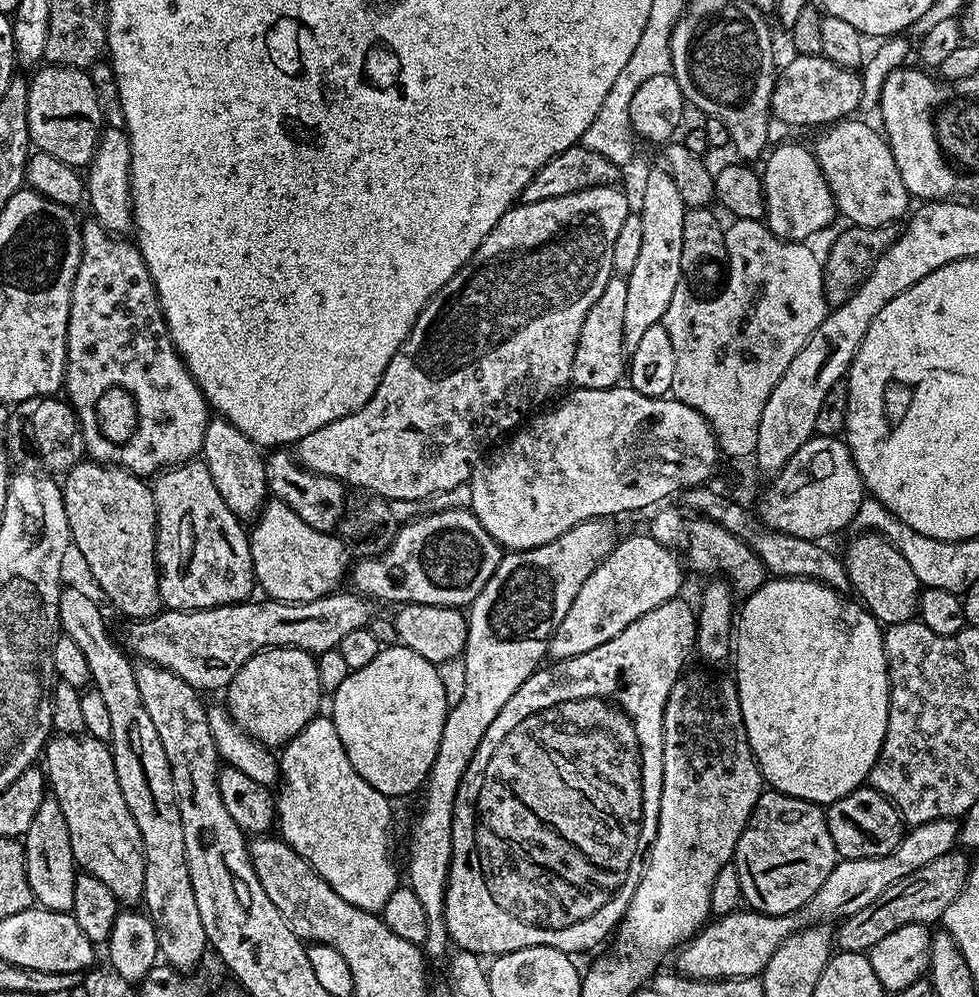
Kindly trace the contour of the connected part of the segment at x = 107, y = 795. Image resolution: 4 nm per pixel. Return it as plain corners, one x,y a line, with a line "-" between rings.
56,734
44,746
42,764
51,795
62,806
77,865
98,882
106,882
121,905
139,905
146,882
144,843
138,822
122,798
111,747
87,734

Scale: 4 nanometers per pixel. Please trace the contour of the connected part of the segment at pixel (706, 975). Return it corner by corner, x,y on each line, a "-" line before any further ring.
955,819
935,820
909,827
905,831
902,842
890,854
878,858
858,858
857,860
841,859
830,870
830,878
822,882
822,886
797,912
785,916
768,916
765,912
755,910
737,910
729,916
715,917
711,922
687,941
679,949
676,964
681,973
697,980
723,980
737,976
759,977
765,966
774,958
774,950
786,942
795,932
802,928
810,928
813,924
836,922
846,916
858,914
882,890
894,886
906,874
914,874
914,870
922,870
934,858
942,858
942,854
953,851
960,839
960,825

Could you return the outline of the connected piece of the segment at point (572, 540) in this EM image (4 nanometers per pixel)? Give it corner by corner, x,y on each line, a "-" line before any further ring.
608,518
587,520
554,538
554,542
546,542
546,546
537,548
522,548
501,555
500,564
490,574
490,582
482,586
482,590
473,599
467,609
468,641
462,657
466,666
466,695
462,702
451,705
446,718
446,726
442,728
442,742
438,754
434,758
434,766
430,770
423,789
425,796
424,809
416,820
416,833
412,836
412,849
408,852
407,887
418,896
425,910
429,932
422,943
424,955
429,961
435,962
449,955
450,941
446,922
444,921
444,895
448,885
448,871
452,861
452,811
454,798
458,794
458,786
486,734
490,730
490,722
498,718
502,706
511,704
516,691
530,679
533,672
545,663
548,656
548,641
558,630
558,622
566,618
566,610
570,610
570,602
574,602
574,594
582,590
582,582
590,578
601,560
606,559
617,543
618,535
612,529
613,521

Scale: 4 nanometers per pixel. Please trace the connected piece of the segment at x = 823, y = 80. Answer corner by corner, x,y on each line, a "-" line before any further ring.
793,55
793,60
788,65
779,69
776,85
772,91
771,115
776,116
784,124
793,124
796,128
812,128
815,124
819,126
831,126
838,120
851,117
852,112
860,104
864,96
864,84
856,77
857,73
850,68
843,68
834,62
830,62
821,55
802,56

